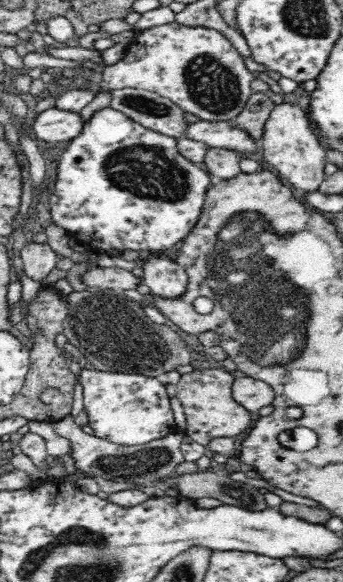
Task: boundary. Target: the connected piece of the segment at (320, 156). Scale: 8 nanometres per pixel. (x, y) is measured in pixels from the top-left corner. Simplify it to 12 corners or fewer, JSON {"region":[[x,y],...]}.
{"region":[[296,103],[273,106],[265,167],[294,190],[319,191],[325,150]]}

